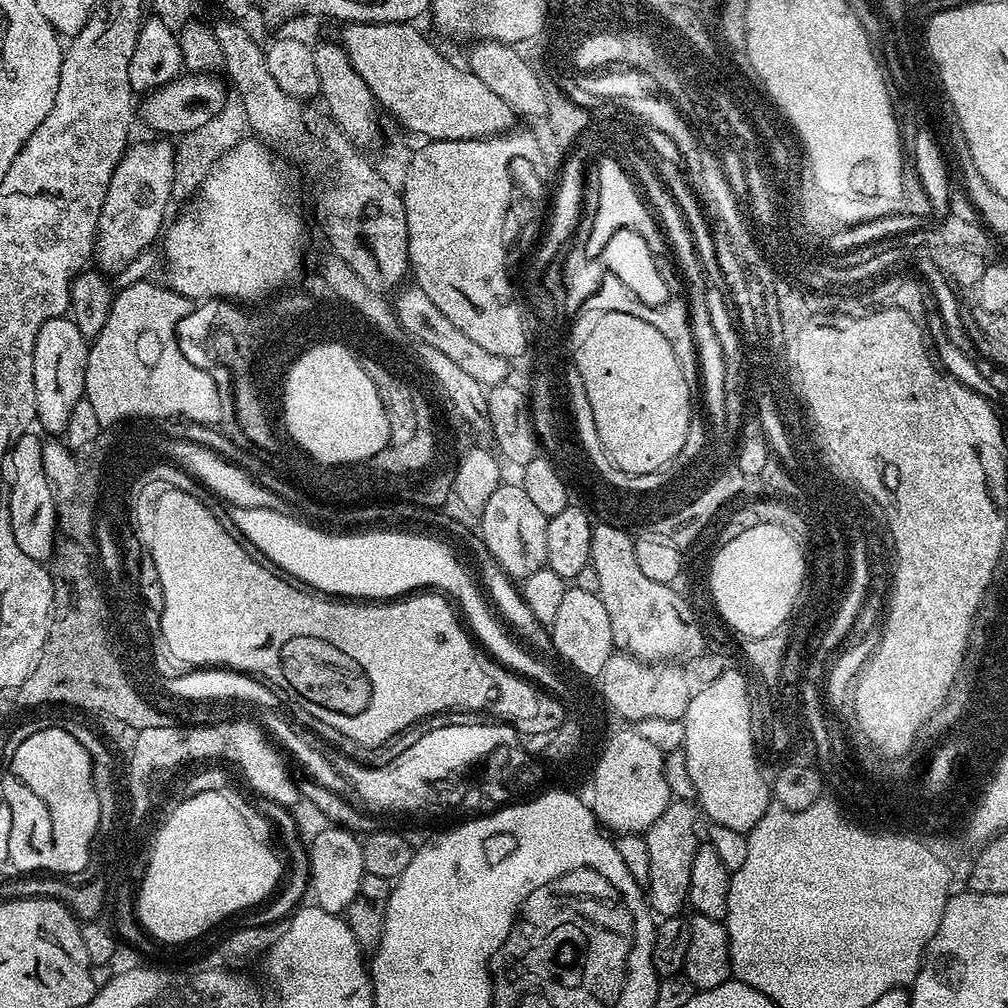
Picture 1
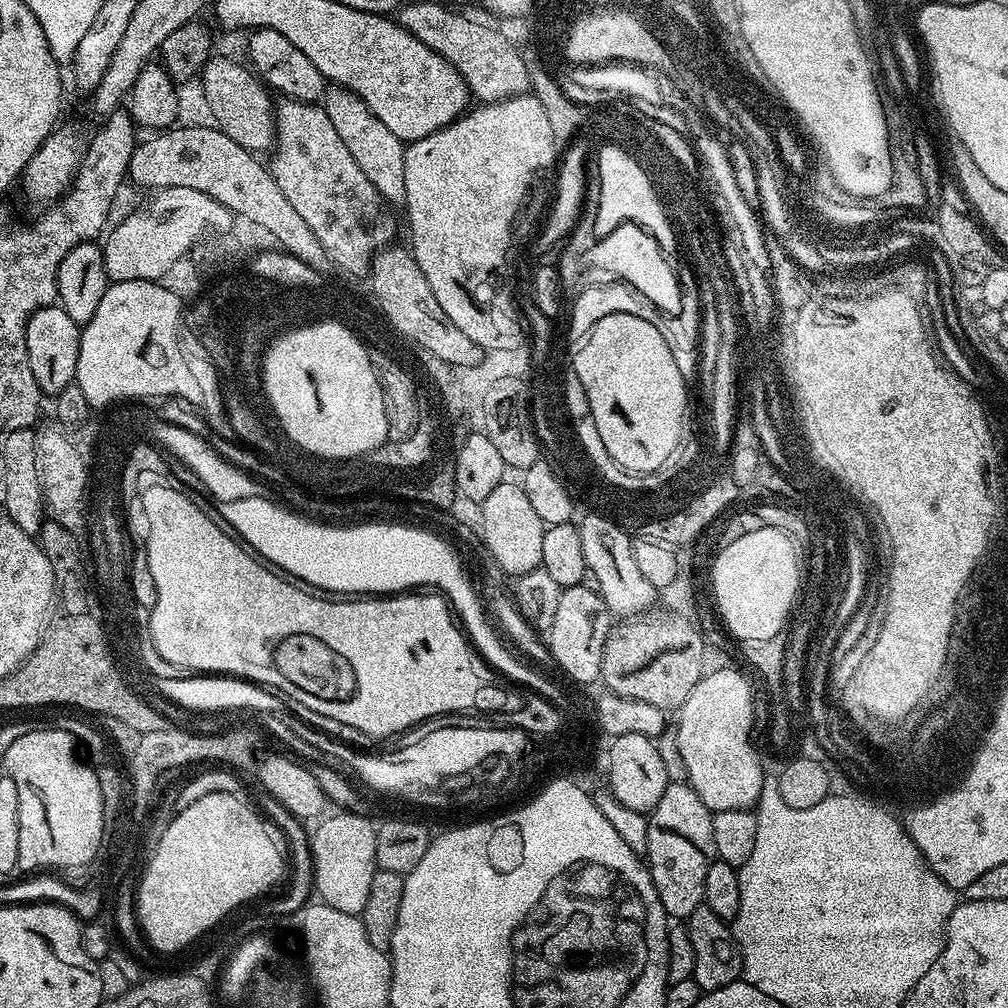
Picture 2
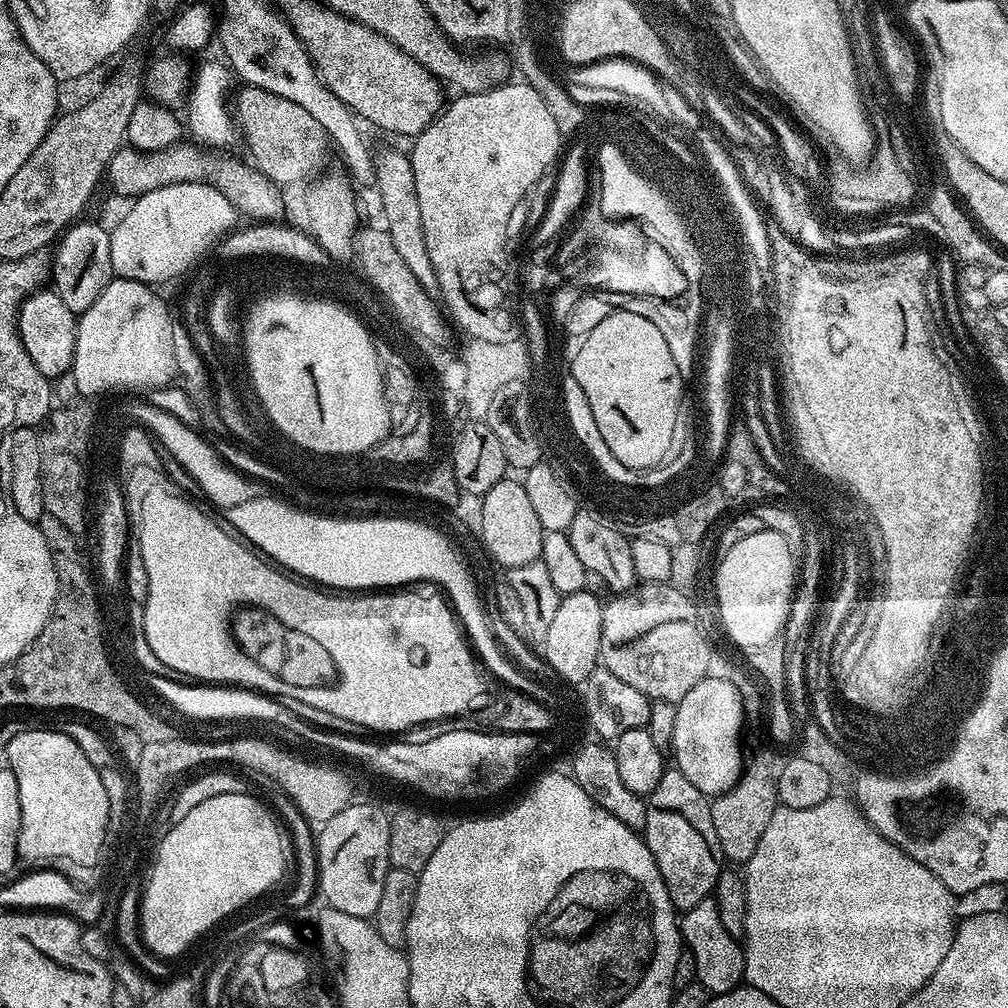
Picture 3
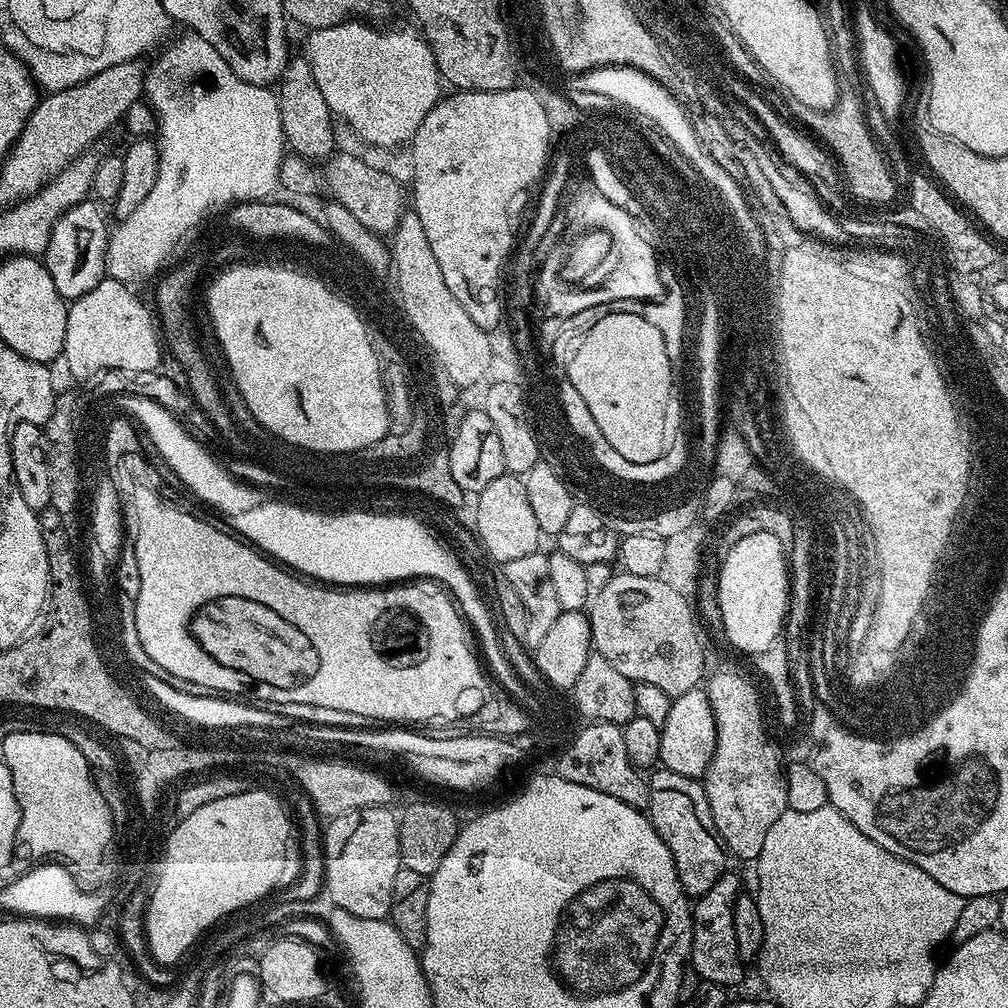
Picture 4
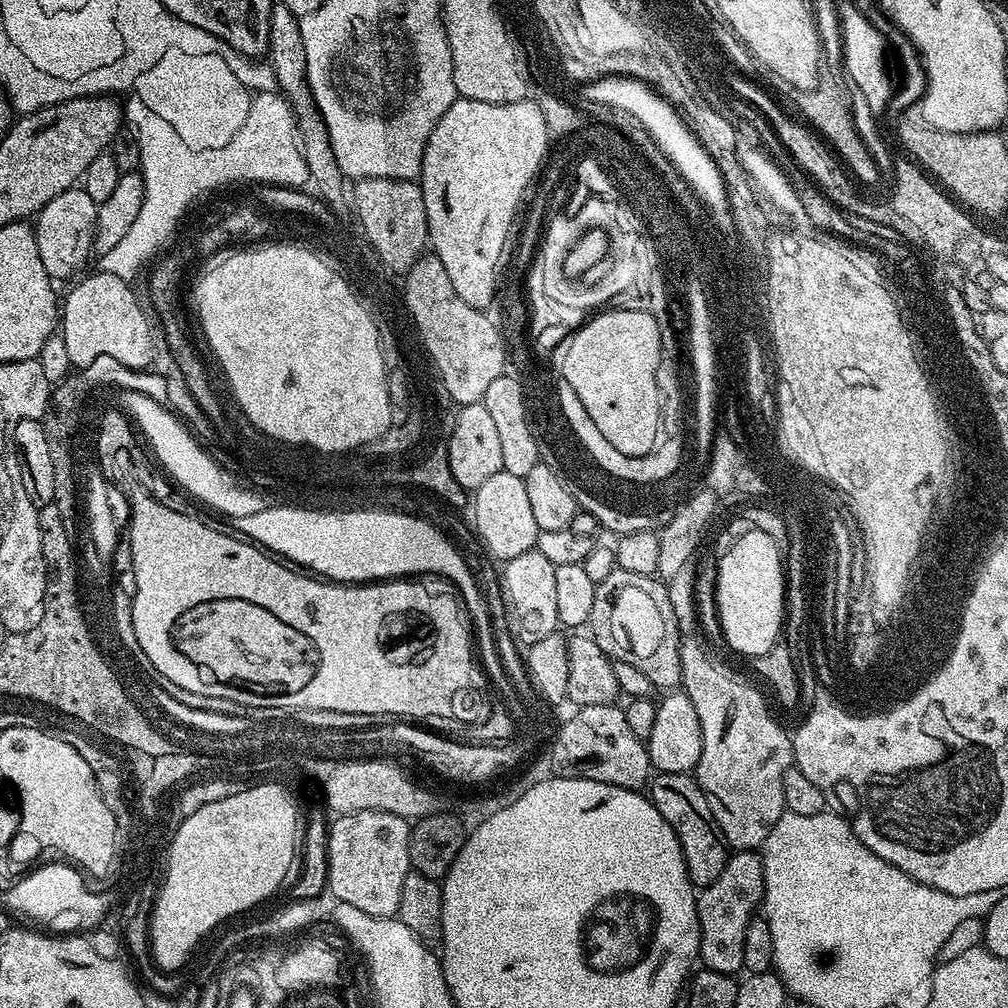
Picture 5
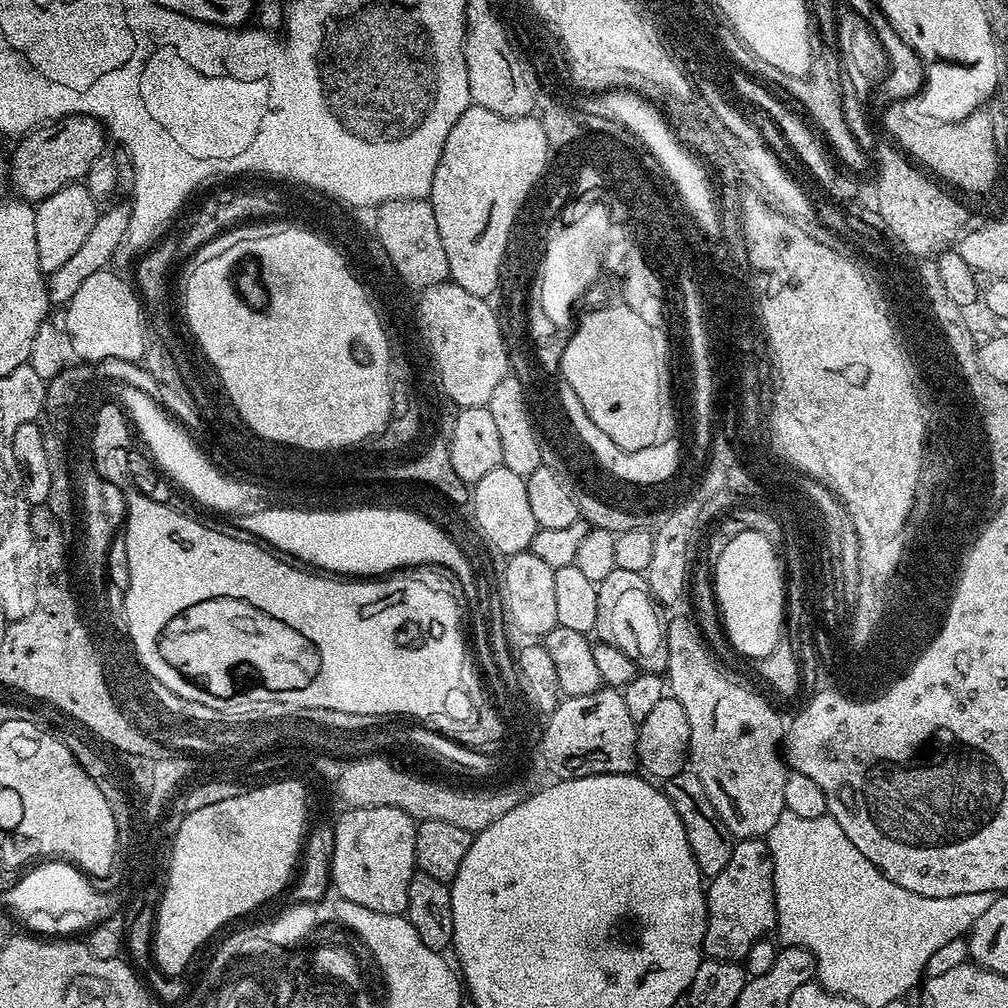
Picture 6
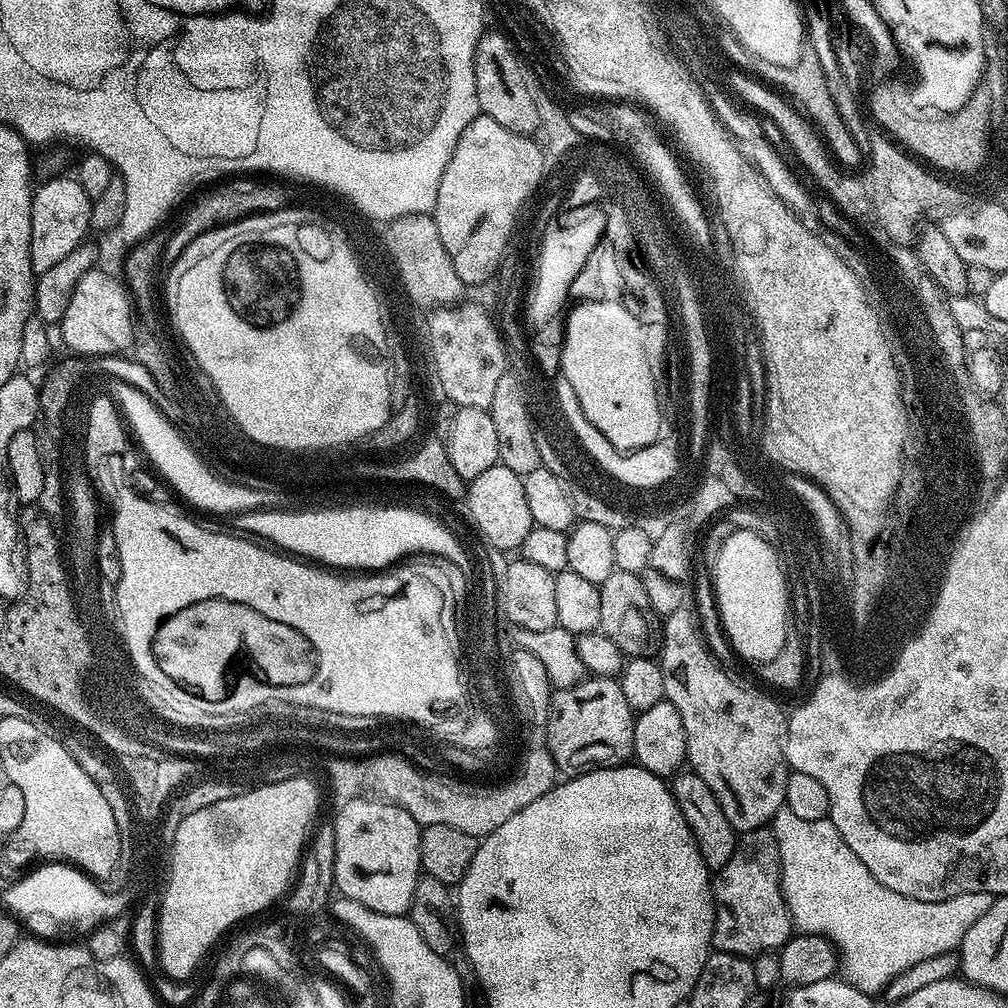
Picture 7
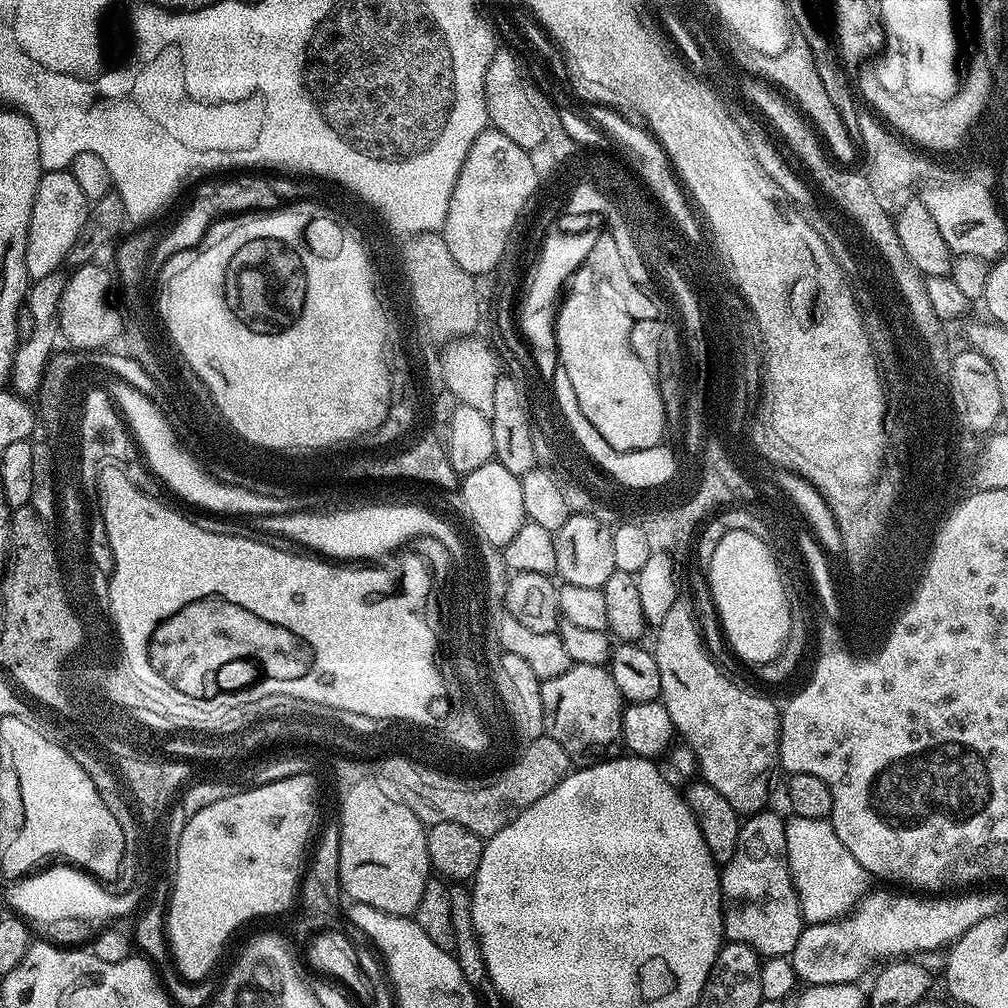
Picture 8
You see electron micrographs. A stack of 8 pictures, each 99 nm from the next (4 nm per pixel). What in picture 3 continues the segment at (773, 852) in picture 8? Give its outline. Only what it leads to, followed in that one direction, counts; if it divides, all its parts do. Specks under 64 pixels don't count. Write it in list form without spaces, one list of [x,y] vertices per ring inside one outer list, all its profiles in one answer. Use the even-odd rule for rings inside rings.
[[[709,898],[698,902],[688,912],[679,917],[680,935],[684,938],[684,947],[694,958],[696,967],[695,983],[712,996],[721,996],[741,987],[744,980],[744,950],[741,941],[722,926],[722,917],[718,914],[715,899]]]

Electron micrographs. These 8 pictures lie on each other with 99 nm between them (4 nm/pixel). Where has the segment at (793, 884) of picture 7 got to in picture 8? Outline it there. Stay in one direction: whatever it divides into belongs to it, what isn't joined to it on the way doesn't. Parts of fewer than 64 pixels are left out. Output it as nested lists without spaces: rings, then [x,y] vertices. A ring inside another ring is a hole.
[[[792,816],[786,823],[788,869],[800,895],[800,909],[808,924],[821,924],[846,916],[869,891],[870,877],[864,867],[842,846],[842,838],[828,820]]]

